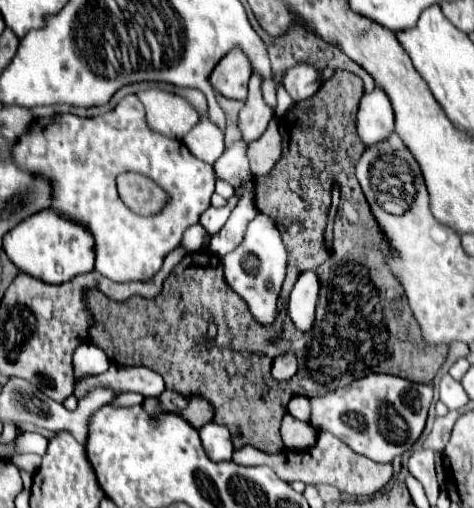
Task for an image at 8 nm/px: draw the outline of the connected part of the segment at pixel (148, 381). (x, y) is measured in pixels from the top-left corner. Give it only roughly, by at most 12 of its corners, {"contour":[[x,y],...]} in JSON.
{"contour":[[115,367],[75,385],[77,399],[91,387],[161,395],[163,377],[147,367]]}

